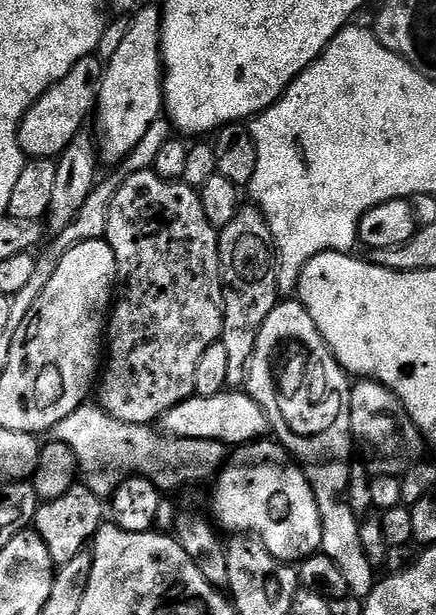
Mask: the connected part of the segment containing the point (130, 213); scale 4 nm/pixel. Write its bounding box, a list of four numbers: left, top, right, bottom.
[95,168,223,425]

